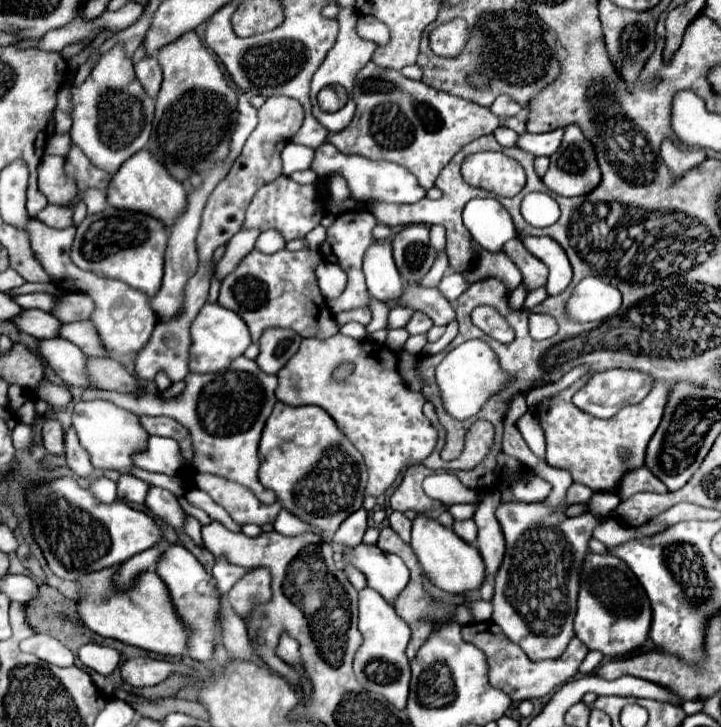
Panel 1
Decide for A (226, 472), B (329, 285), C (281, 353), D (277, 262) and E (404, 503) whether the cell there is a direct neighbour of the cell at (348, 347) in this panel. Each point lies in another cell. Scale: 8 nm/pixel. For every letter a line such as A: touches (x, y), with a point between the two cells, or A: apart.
A: touches (276, 388)
B: apart
C: touches (291, 356)
D: touches (323, 338)
E: touches (410, 465)

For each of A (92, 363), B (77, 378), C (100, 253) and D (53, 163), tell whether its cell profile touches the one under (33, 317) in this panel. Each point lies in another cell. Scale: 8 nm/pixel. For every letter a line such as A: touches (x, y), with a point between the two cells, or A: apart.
A: apart
B: touches (48, 338)
C: apart
D: apart

